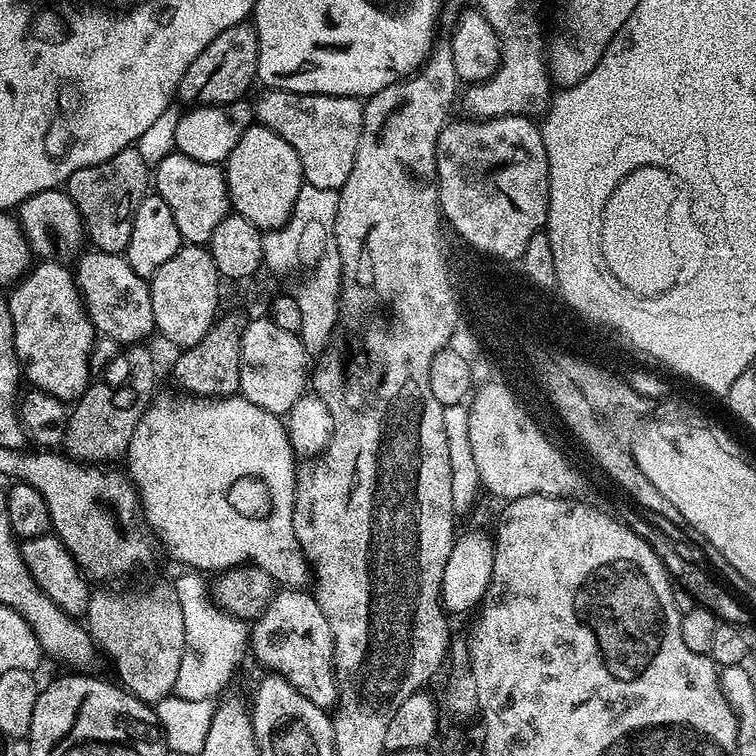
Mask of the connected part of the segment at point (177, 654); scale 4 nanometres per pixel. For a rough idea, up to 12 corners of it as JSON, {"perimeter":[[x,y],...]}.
{"perimeter":[[171,583],[93,591],[83,619],[115,679],[173,695],[186,634]]}

